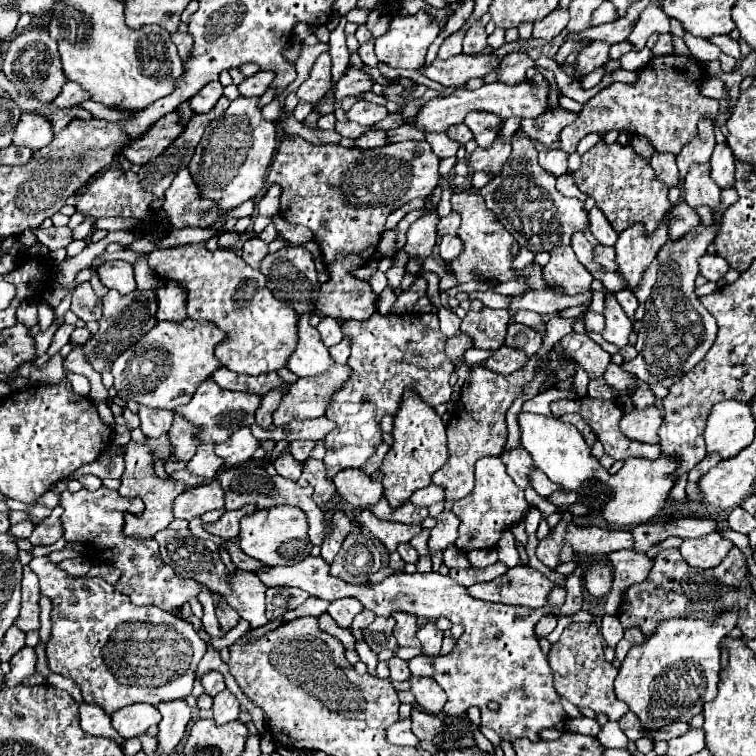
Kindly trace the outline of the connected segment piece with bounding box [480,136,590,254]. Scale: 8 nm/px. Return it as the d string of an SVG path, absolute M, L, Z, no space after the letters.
M512 136L512 154L510 154L510 158L502 166L502 172L498 174L498 178L494 178L484 188L480 188L480 194L482 194L482 198L486 202L486 206L498 216L500 224L514 236L514 240L520 246L534 252L534 254L552 252L554 248L568 246L570 240L572 240L572 234L574 232L586 232L588 224L590 224L588 222L588 212L584 210L584 202L580 202L578 198L566 198L556 190L556 178L552 174L548 174L538 164L538 152L536 152L530 138Z

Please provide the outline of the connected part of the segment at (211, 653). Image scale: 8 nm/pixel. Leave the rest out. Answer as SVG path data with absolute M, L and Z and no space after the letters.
M208 646L208 652L204 654L204 658L202 658L200 664L198 664L198 670L196 670L198 678L202 678L202 674L208 672L208 670L218 670L218 672L222 672L222 674L230 672L230 670L228 670L228 664L224 664L224 662L220 660L220 654L216 654L216 650L214 650L212 646Z

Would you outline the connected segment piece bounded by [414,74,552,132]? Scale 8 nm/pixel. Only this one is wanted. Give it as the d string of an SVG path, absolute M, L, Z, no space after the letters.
M536 74L532 80L522 82L522 84L514 84L514 86L494 82L494 84L484 84L478 90L454 90L446 98L434 98L434 100L426 102L424 108L416 114L414 126L422 132L446 132L446 128L450 128L454 124L462 124L464 116L468 112L474 112L474 110L492 112L492 114L500 116L502 120L506 120L510 116L536 118L542 112L552 110L552 106L548 102L548 92L550 92L550 82L542 74Z

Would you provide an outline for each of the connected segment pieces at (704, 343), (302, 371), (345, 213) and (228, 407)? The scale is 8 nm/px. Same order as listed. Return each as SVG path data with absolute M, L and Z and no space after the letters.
M724 188L720 206L712 208L712 224L704 226L698 224L694 232L688 232L682 236L682 240L668 240L660 252L658 252L658 280L652 288L650 298L646 300L644 308L646 314L642 318L642 328L638 332L638 342L636 350L638 356L630 362L624 362L622 366L638 376L638 380L646 384L662 384L670 388L670 384L678 382L690 368L694 368L712 348L716 340L716 320L714 316L702 306L702 302L696 296L696 286L694 280L698 276L698 258L706 254L708 244L714 240L718 224L716 224L716 214L724 212L728 206L732 206L738 200L738 194L734 188Z
M314 310L300 316L298 322L298 348L296 352L288 358L286 368L292 370L294 374L302 376L318 376L326 372L332 366L332 358L328 354L328 348L320 340L320 334L316 328L309 324L310 317Z
M282 136L282 144L274 156L274 162L268 172L270 184L282 186L282 198L280 198L280 216L290 224L302 224L310 228L316 234L316 242L322 248L326 272L330 274L330 282L320 286L320 294L316 300L316 308L330 318L336 318L338 322L346 320L368 320L376 312L376 294L372 292L368 282L356 280L350 272L366 266L370 258L374 256L380 236L384 232L386 218L392 210L400 208L402 204L428 196L436 184L438 184L438 156L430 150L428 142L398 142L388 144L382 148L342 148L340 144L326 144L326 146L312 146L300 136Z
M204 380L200 384L200 388L196 390L196 394L192 396L190 404L176 408L178 414L182 414L186 420L190 420L192 424L200 426L202 432L198 434L200 442L224 442L228 440L238 428L244 426L252 426L254 424L254 412L260 406L260 396L248 394L248 392L230 392L230 390L222 390L218 384L214 384L214 380Z

